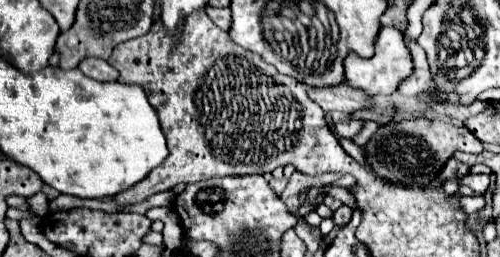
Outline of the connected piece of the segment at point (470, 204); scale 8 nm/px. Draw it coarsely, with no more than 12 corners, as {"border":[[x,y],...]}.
{"border":[[459,195],[457,203],[465,215],[475,213],[483,205],[479,195]]}

